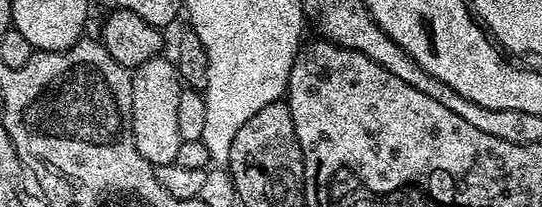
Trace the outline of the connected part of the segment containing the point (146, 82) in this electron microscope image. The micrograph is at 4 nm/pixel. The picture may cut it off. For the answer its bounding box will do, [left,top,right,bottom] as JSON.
[131,57,183,168]

